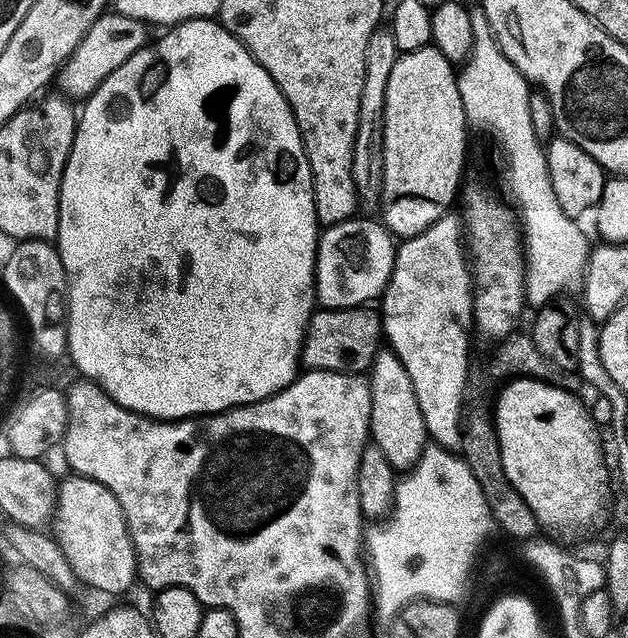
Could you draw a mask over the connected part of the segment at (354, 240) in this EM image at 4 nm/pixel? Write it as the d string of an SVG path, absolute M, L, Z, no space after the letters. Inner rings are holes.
M360 219L343 220L341 224L329 224L323 229L328 240L319 241L324 243L324 248L328 248L328 252L322 252L317 248L316 268L324 268L324 280L332 280L332 288L324 288L324 292L316 292L317 301L324 308L358 308L371 305L373 303L371 300L379 301L383 297L384 290L390 282L396 261L397 245L394 243L394 237L383 223L375 219L374 221ZM332 236L348 236L348 240L332 240Z

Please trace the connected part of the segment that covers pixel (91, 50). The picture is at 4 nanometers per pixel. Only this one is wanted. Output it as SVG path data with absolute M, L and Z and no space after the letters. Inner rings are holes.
M115 10L105 11L97 18L89 32L78 42L73 54L60 67L58 73L59 91L65 97L73 101L80 102L91 96L93 90L107 78L126 58L130 58L139 48L145 47L144 40L145 25L139 20L132 20L128 16L123 16L121 12Z

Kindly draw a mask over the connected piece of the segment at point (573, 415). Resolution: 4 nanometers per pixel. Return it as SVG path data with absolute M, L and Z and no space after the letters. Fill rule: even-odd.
M512 378L503 385L504 389L500 392L496 404L494 400L494 423L496 426L496 437L500 443L500 453L502 454L502 466L506 470L506 478L522 494L526 501L526 506L534 510L534 518L541 529L544 528L549 537L560 538L556 536L584 536L587 532L592 532L595 528L600 528L608 520L608 503L612 500L612 488L608 485L608 464L604 461L604 448L600 445L601 429L592 421L592 413L579 399L577 393L567 392L564 388L556 388L544 380L530 380L527 378Z

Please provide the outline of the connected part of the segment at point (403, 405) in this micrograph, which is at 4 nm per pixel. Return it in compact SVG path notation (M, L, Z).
M382 348L377 352L366 379L371 390L371 441L382 450L394 471L409 471L418 465L430 438L418 398L414 395L410 374L407 374L394 351Z

